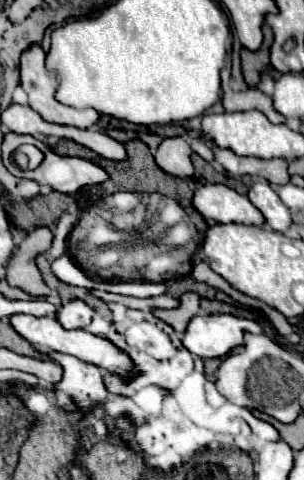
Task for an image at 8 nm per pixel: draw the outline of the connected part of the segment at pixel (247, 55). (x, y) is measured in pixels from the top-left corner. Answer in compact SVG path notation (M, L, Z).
M266 23L262 25L262 33L264 33L264 43L258 51L248 51L248 49L240 51L242 75L244 75L244 79L250 87L256 87L260 83L260 69L268 69L272 73L268 51L270 51L270 45L274 41L274 35L272 35L272 29Z

